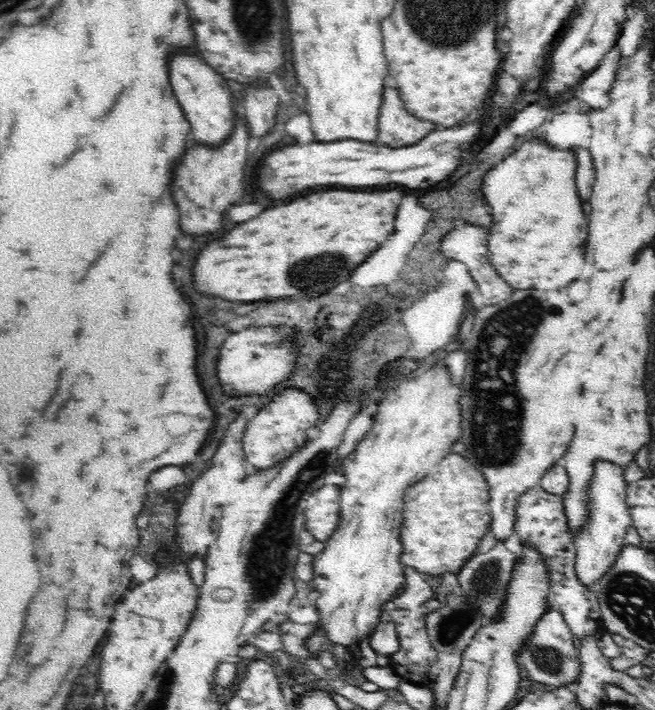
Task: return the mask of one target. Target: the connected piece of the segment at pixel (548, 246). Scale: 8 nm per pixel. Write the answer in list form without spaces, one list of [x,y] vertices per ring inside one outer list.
[[[528,137],[508,158],[484,174],[482,188],[494,214],[494,224],[488,232],[490,262],[512,288],[554,288],[578,278],[576,268],[580,270],[584,256],[584,202],[576,188],[576,166],[572,149],[555,149],[543,139]]]

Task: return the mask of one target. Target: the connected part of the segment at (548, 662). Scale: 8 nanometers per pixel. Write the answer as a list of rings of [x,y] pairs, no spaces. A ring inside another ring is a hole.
[[[551,605],[537,620],[531,637],[517,656],[517,662],[524,666],[528,676],[536,682],[552,683],[552,685],[568,682],[576,684],[578,682],[580,675],[576,640],[561,613]]]

